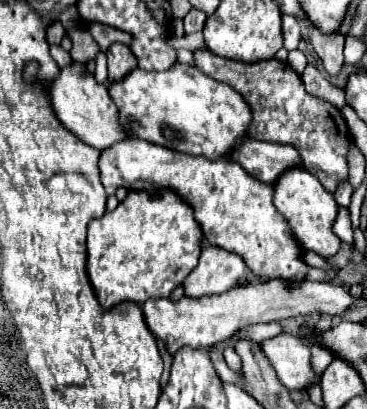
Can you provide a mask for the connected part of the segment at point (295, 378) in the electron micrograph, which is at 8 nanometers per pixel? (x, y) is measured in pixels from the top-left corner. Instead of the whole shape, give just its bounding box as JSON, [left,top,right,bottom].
[262,333,320,391]

